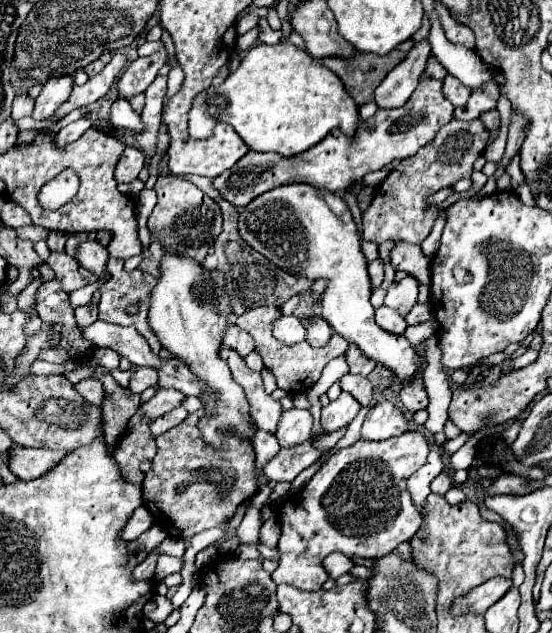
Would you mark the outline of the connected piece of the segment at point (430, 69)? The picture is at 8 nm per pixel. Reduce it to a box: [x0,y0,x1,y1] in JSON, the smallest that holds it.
[425,54,447,80]

